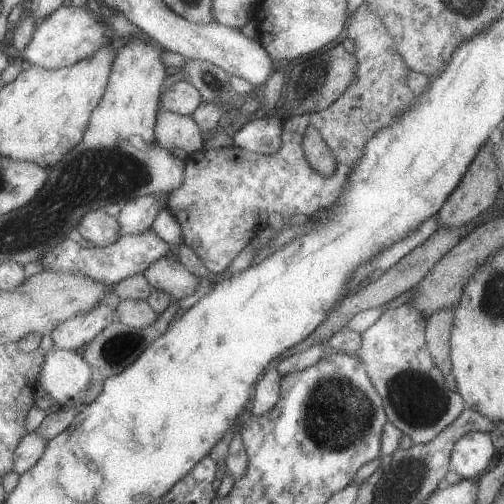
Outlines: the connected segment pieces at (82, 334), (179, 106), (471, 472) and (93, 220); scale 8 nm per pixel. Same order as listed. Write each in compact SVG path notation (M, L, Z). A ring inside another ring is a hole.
M116 291L109 292L101 304L91 312L79 314L61 322L52 332L57 349L83 350L95 340L107 326L119 320L119 303L122 301Z
M172 81L173 85L161 96L161 108L180 115L192 115L201 106L202 94L189 81Z
M490 432L467 433L452 450L451 469L463 479L478 479L489 468L495 450Z
M91 210L77 228L79 238L90 241L95 247L106 247L115 244L122 237L118 217L101 210Z

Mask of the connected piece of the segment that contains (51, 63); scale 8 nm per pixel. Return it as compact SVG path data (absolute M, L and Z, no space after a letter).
M67 3L37 25L33 42L25 48L25 52L16 55L16 59L26 66L35 65L45 69L75 66L85 58L93 58L101 50L101 46L112 44L111 37L107 36L108 28L103 20L99 22L99 18L89 12L89 8Z

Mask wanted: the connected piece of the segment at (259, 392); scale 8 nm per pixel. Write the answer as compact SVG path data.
M277 366L267 369L254 389L254 396L250 405L251 414L263 416L275 408L275 404L279 402L281 396L282 378L283 374L279 372Z

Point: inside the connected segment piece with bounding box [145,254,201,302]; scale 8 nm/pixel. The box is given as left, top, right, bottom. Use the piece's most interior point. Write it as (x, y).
(168, 274)

